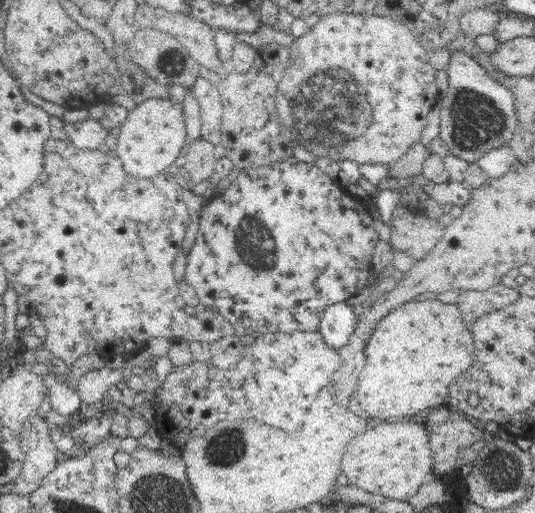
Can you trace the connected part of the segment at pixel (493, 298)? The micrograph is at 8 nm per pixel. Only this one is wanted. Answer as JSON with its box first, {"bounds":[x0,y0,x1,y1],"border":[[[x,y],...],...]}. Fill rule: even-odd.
{"bounds":[458,283,519,320],"border":[[[498,283],[486,290],[470,290],[458,294],[458,308],[462,312],[462,318],[478,320],[478,316],[486,316],[488,312],[500,310],[517,300],[519,295],[517,287],[509,288]]]}

